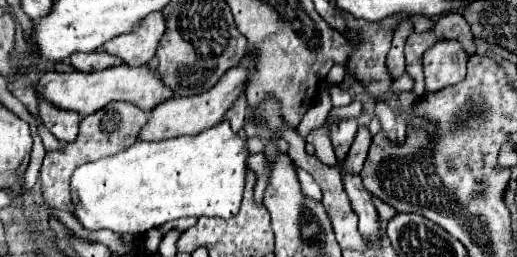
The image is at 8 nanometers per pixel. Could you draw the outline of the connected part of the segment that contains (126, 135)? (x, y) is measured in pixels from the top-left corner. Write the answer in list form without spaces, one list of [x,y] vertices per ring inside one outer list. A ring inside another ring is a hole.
[[[114,102],[110,106],[104,106],[102,110],[82,118],[80,122],[80,136],[72,144],[64,144],[60,150],[46,152],[42,168],[40,168],[40,190],[46,206],[72,212],[72,196],[68,192],[68,180],[72,172],[86,162],[94,162],[106,156],[114,156],[116,152],[122,152],[124,148],[130,148],[140,134],[140,128],[148,122],[146,112],[136,108],[128,102]]]

